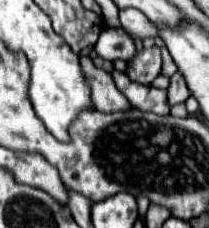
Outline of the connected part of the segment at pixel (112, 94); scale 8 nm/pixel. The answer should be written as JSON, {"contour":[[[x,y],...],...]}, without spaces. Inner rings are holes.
{"contour":[[[81,58],[81,66],[87,76],[87,82],[91,84],[91,98],[95,100],[95,108],[99,108],[99,112],[109,114],[131,110],[129,100],[117,90],[109,72],[95,68],[91,58]]]}

